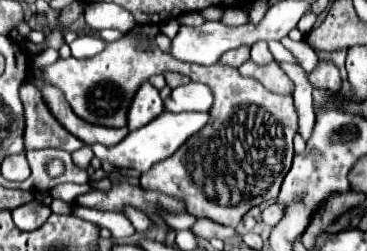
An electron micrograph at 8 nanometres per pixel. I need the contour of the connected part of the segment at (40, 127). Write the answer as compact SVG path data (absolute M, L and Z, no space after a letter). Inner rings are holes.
M33 82L21 86L21 100L25 106L25 148L61 148L75 152L83 146L79 138L69 134L47 108L41 90Z

